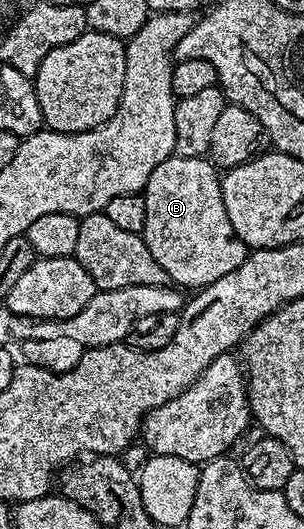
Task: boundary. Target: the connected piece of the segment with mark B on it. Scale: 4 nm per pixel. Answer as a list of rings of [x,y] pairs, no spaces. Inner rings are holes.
[[[174,155],[163,159],[145,184],[147,223],[143,236],[147,251],[167,271],[170,282],[182,290],[205,289],[235,271],[247,256],[247,246],[235,235],[227,207],[223,207],[221,178],[218,166],[205,157]]]

